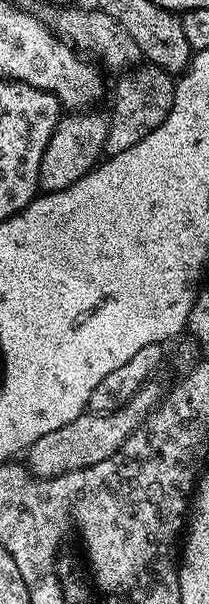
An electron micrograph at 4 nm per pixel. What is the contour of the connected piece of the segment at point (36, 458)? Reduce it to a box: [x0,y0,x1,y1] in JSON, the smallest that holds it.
[26,382,162,480]

